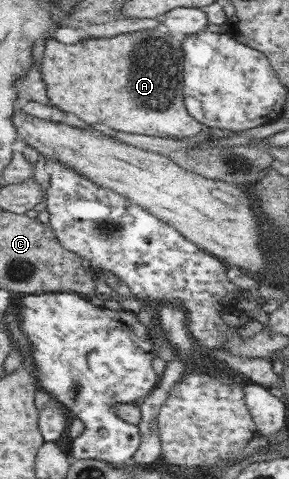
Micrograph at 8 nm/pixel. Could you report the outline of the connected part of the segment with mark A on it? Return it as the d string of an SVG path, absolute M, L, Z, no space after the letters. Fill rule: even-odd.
M141 30L108 38L82 39L76 44L60 44L53 38L45 41L40 66L42 80L46 83L49 104L76 114L87 125L106 124L112 130L130 134L146 134L160 138L190 138L204 128L190 116L183 103L183 50L181 41L164 30Z

